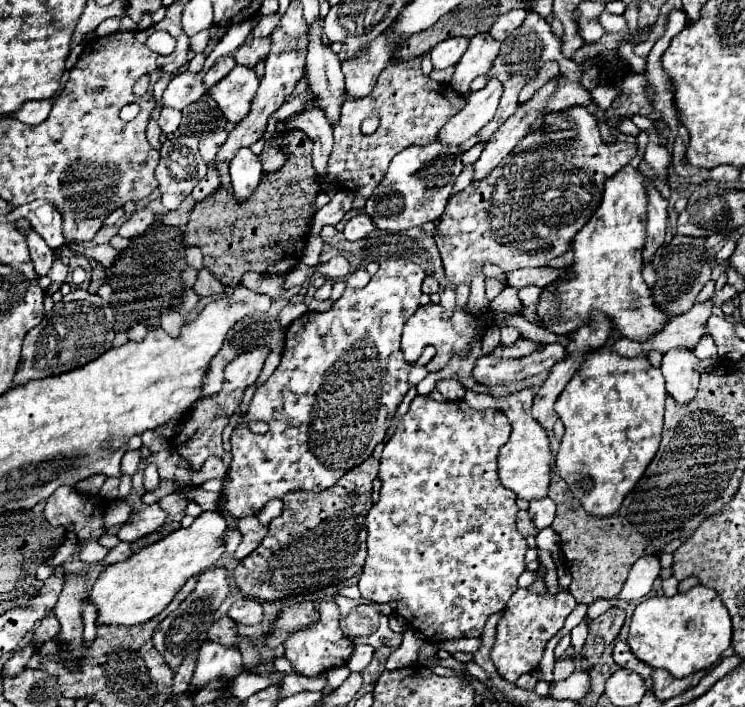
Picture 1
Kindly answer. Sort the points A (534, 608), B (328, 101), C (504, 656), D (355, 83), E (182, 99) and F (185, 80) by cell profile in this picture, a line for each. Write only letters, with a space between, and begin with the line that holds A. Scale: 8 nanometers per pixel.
A C
B
D
E F

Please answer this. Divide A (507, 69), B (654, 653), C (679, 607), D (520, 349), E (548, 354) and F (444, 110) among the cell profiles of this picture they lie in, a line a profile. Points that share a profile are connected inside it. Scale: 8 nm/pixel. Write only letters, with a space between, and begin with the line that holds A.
A
B C
D
E
F

